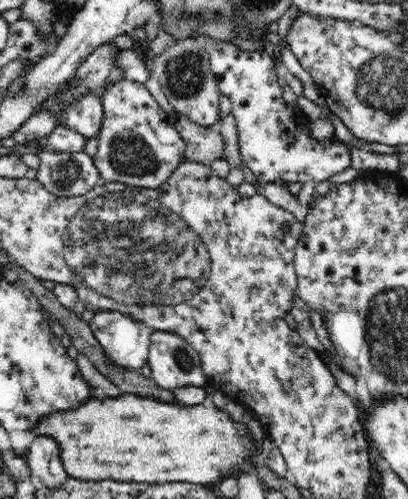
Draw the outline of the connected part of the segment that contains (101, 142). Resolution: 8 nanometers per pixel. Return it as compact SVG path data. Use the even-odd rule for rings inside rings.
M125 78L115 83L107 81L104 84L100 91L105 121L101 127L101 134L97 136L97 154L92 157L94 165L100 171L101 182L119 182L143 189L160 188L182 163L182 158L185 158L186 143L177 131L179 115L175 111L171 113L164 111L144 84L125 80Z

